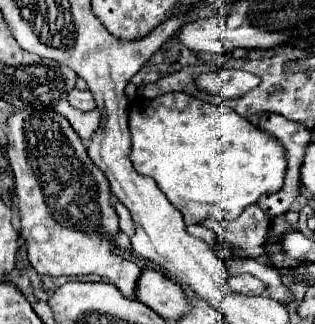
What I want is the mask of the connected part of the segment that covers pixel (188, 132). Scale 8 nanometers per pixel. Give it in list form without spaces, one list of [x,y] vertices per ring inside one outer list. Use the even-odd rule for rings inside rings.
[[[180,92],[138,98],[130,104],[128,128],[132,134],[130,160],[134,170],[142,176],[154,178],[170,204],[182,212],[186,224],[198,224],[206,218],[236,220],[246,206],[258,200],[260,194],[278,192],[282,188],[286,174],[286,152],[282,144],[230,108],[208,104]]]

